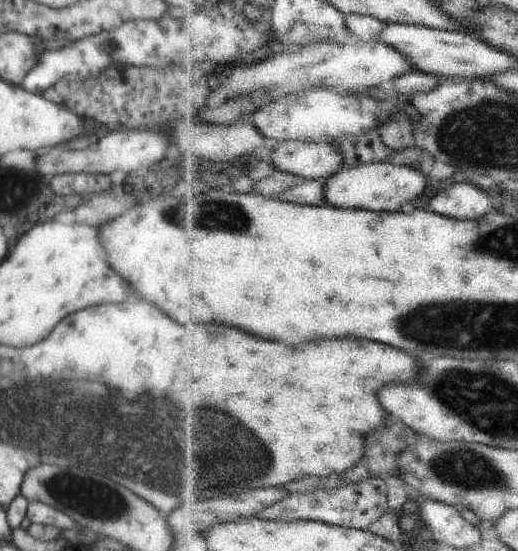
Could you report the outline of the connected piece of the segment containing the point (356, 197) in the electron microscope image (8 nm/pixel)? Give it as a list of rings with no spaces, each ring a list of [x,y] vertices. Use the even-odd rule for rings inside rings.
[[[375,163],[358,168],[343,169],[327,179],[326,199],[338,209],[368,209],[382,213],[402,211],[407,203],[416,201],[428,189],[428,175],[419,168],[397,166],[396,164]]]

